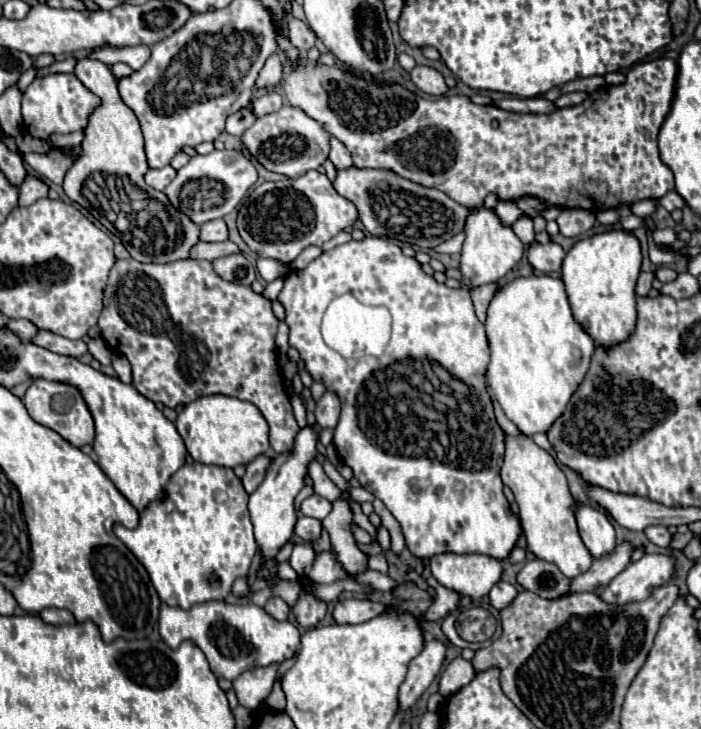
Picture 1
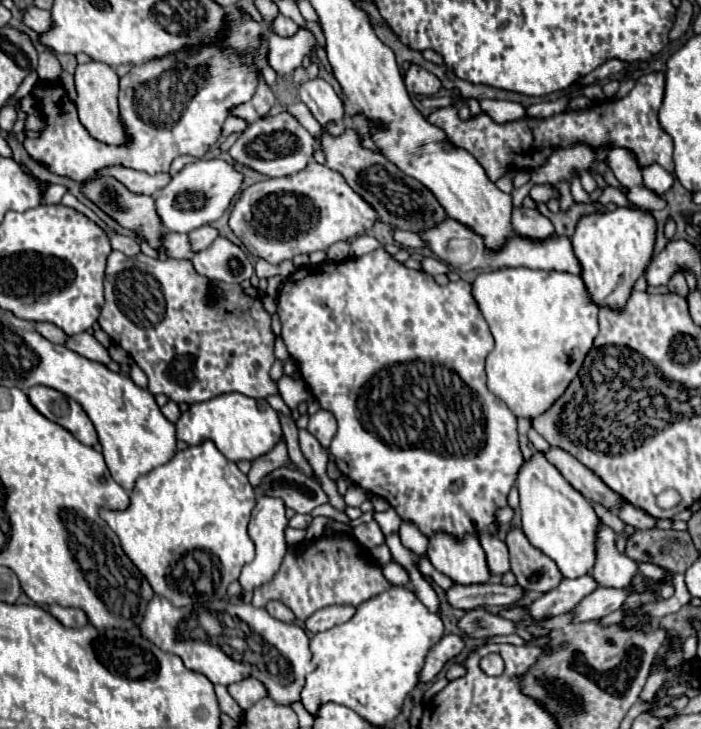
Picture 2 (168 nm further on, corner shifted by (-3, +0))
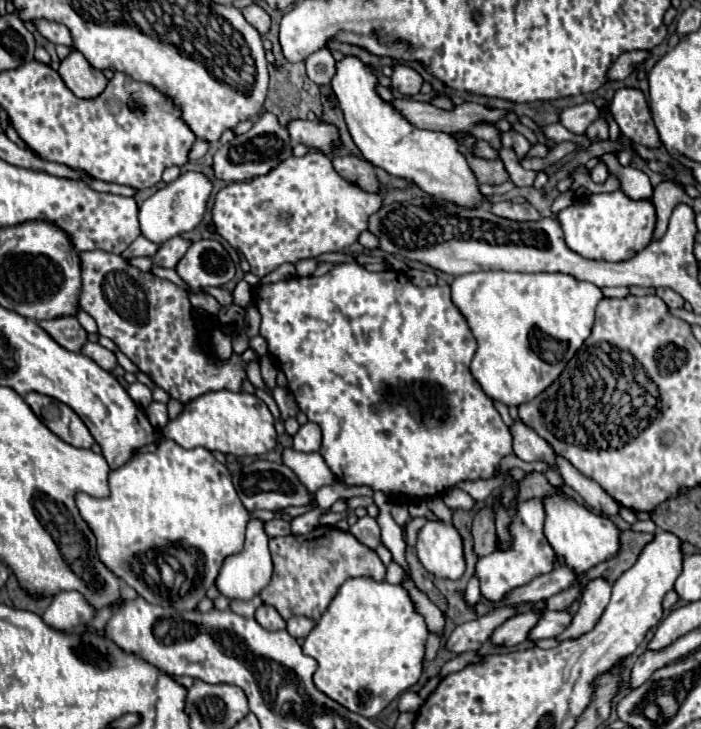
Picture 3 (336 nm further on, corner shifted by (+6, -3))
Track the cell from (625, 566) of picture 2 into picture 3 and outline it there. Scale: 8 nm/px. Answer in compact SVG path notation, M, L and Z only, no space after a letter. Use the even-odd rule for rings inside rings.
M605 578L589 580L581 596L581 606L575 612L571 626L557 640L577 638L579 634L589 632L601 618L605 606L609 604L609 594L611 594L611 582L605 582Z

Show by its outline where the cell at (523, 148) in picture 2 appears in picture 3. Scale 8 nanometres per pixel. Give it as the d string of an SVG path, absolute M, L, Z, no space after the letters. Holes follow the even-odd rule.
M637 88L617 90L611 100L611 114L613 120L619 124L621 134L627 136L631 142L647 148L661 146L657 128L651 120L647 98L641 90Z

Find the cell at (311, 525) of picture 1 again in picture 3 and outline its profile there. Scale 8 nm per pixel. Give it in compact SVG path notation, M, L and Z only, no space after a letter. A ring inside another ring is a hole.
M275 518L271 522L265 522L265 532L269 536L285 536L285 534L291 532L291 524L283 518Z

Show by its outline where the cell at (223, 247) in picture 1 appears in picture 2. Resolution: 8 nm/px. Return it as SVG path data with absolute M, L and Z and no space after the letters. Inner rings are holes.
M182 233L162 235L162 243L160 243L158 251L172 259L190 259L190 255L192 255L188 235L182 235Z

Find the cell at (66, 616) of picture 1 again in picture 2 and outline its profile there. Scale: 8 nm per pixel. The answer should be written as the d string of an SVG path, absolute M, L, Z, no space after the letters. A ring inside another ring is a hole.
M50 605L50 613L64 625L64 627L84 627L88 625L88 617L82 609L76 607L62 607L62 605Z

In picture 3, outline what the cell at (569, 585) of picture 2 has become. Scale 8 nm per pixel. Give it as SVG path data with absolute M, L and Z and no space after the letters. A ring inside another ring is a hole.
M531 608L527 612L519 612L513 618L505 620L493 634L491 640L495 644L505 644L505 646L515 646L519 642L525 642L529 638L529 630L533 630L533 626L539 622L539 618L543 616L545 610L537 610Z

